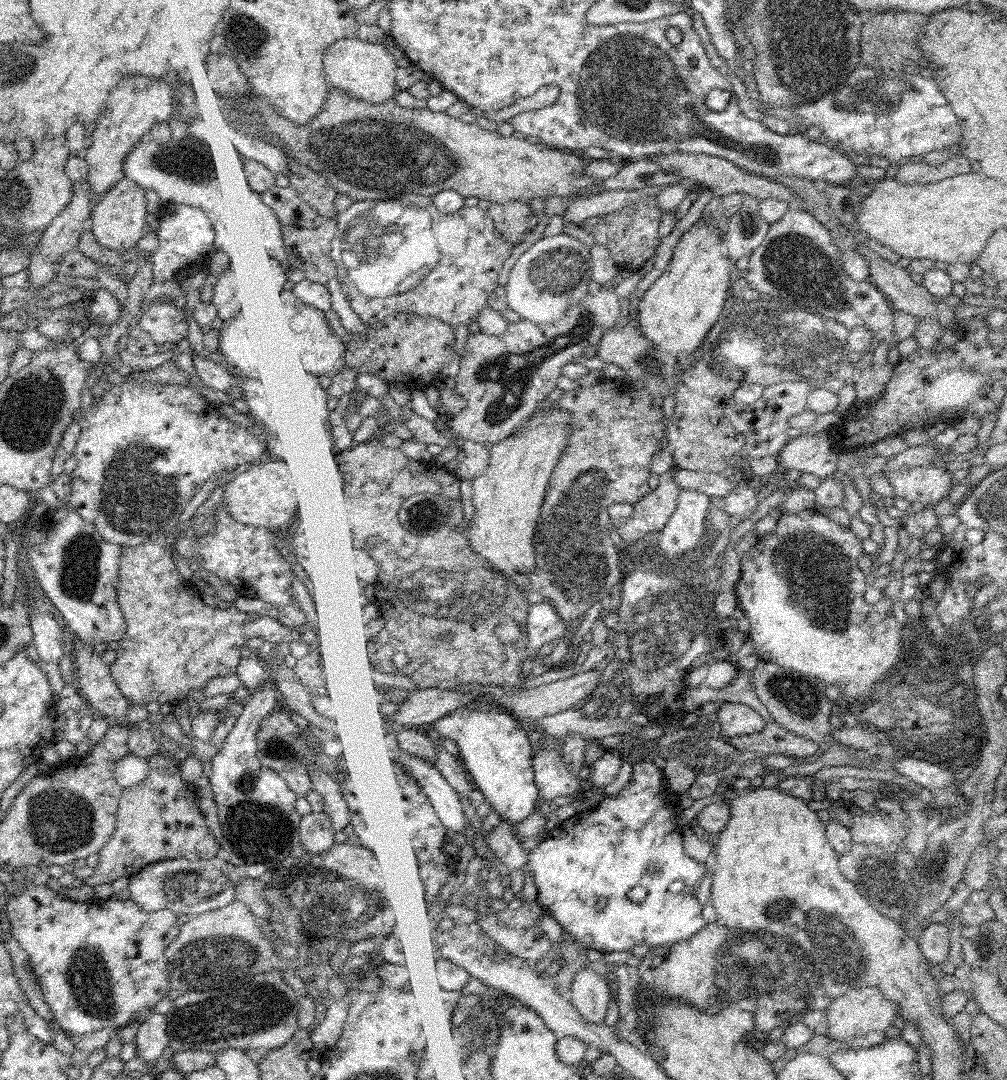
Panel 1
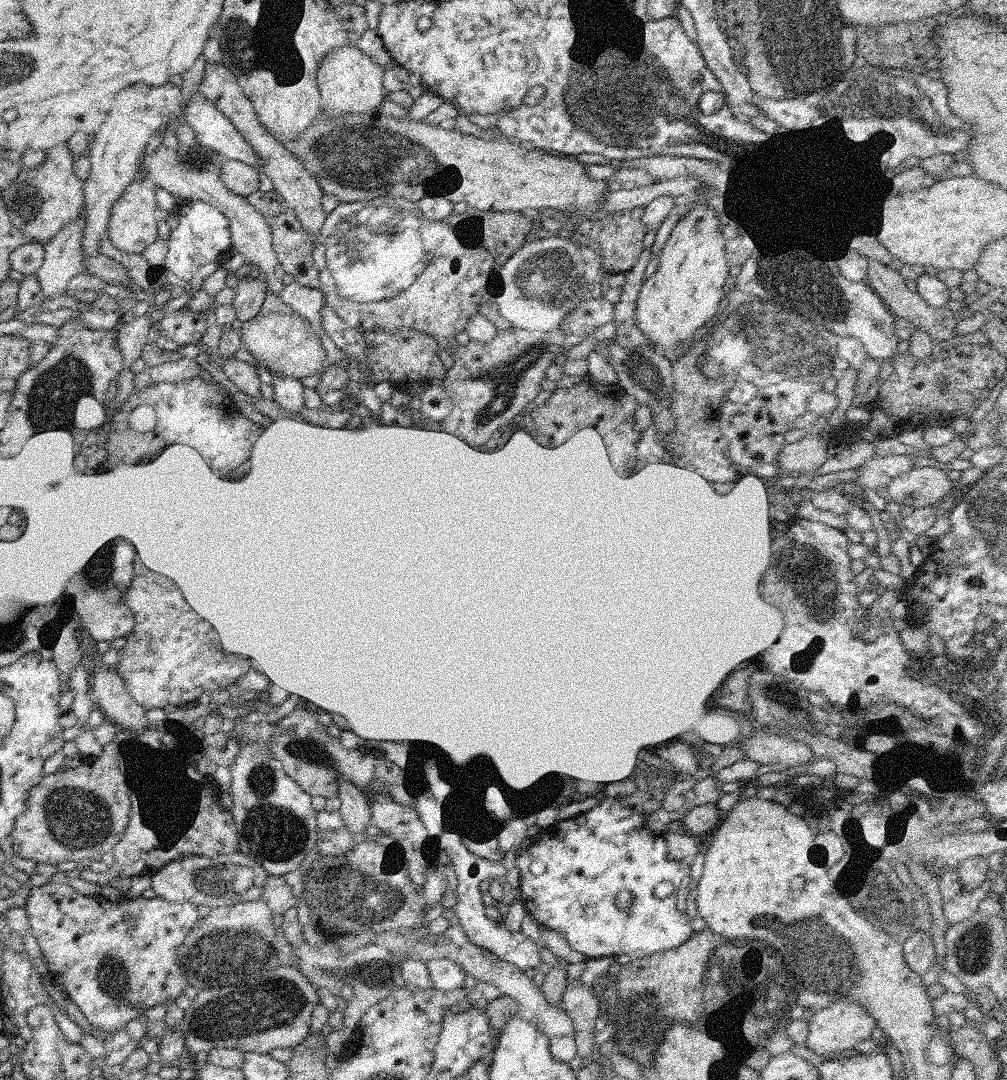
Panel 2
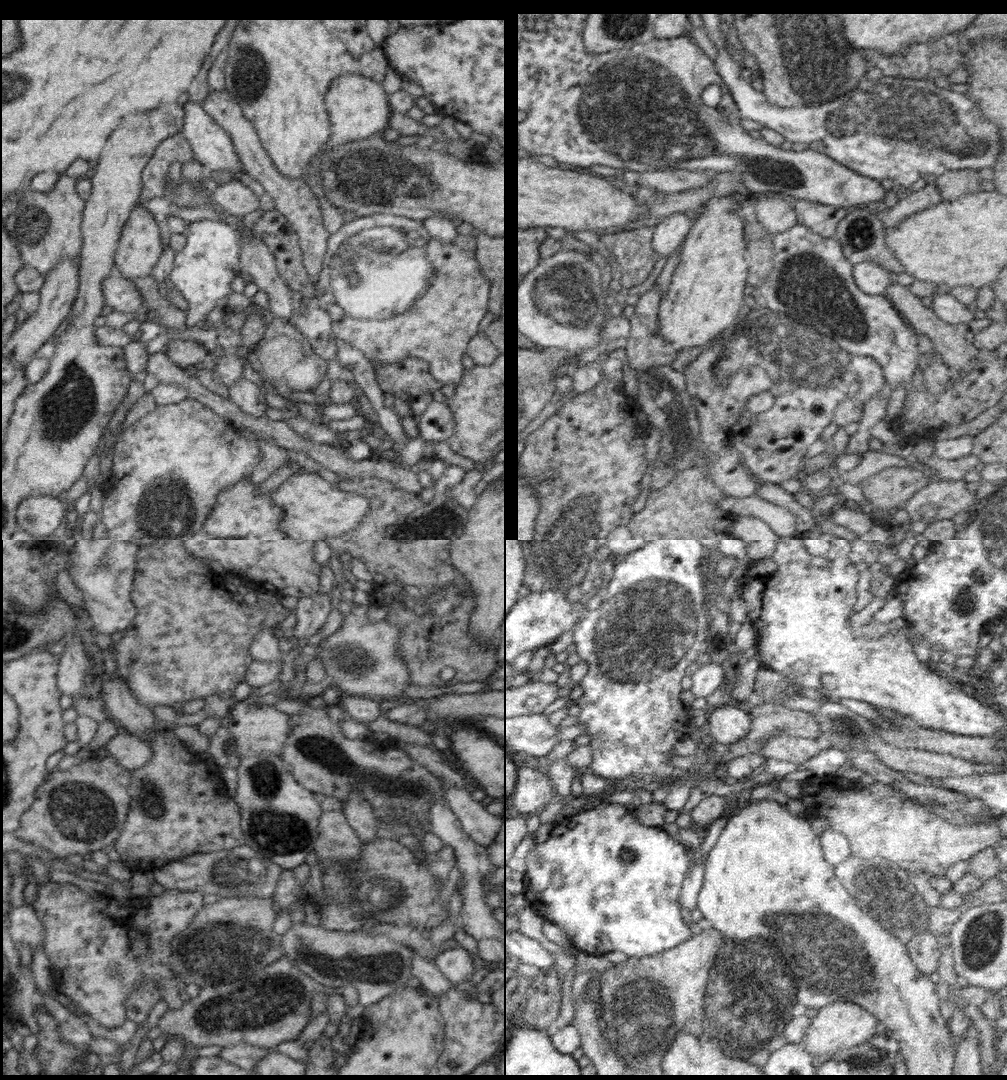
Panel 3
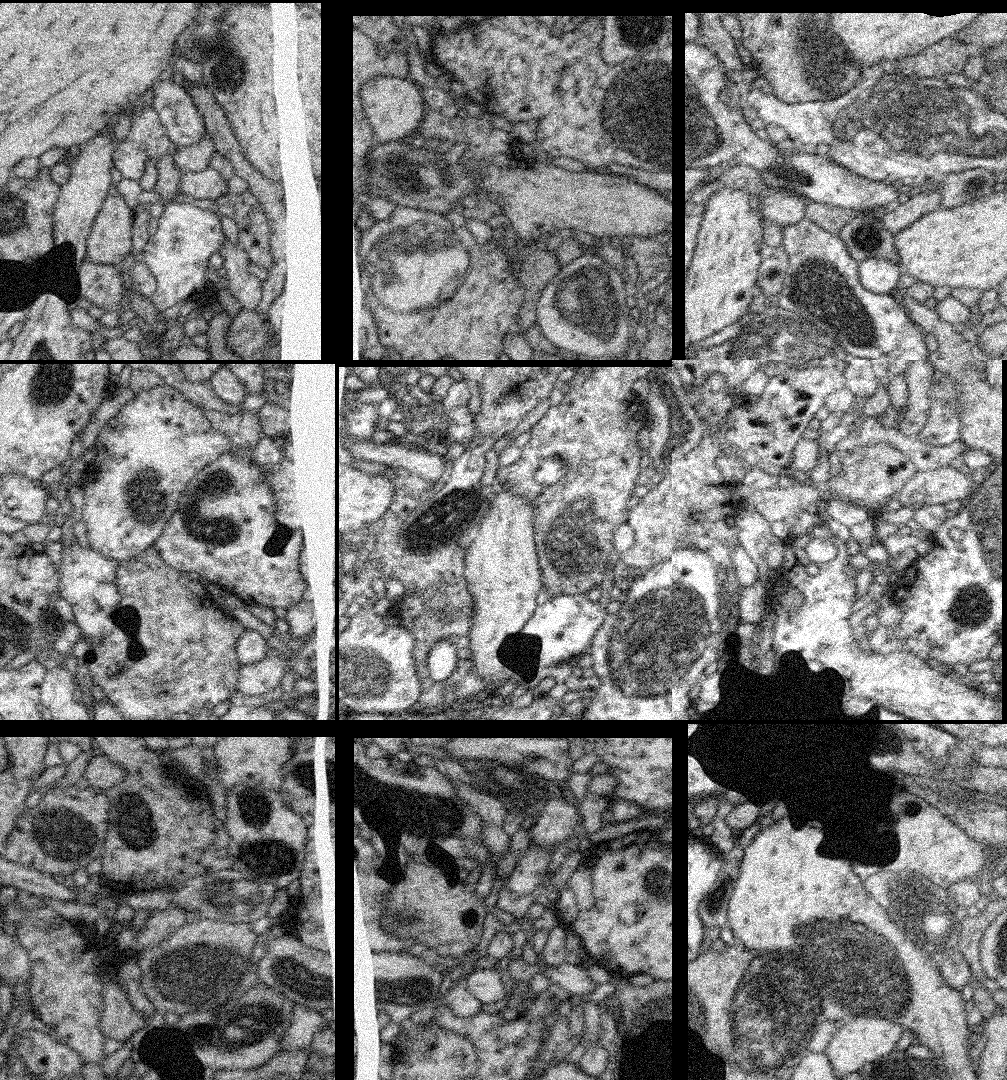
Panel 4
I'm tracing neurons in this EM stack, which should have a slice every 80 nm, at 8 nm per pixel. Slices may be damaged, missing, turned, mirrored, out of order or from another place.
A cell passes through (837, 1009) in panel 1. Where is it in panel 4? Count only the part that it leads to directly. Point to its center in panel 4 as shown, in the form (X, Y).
(862, 1043)

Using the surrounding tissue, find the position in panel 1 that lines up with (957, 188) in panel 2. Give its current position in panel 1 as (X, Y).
(961, 187)

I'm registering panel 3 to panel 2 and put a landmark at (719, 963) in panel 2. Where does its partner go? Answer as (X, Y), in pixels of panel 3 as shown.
(721, 957)

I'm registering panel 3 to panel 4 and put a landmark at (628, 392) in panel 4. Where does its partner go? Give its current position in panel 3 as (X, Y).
(627, 399)

